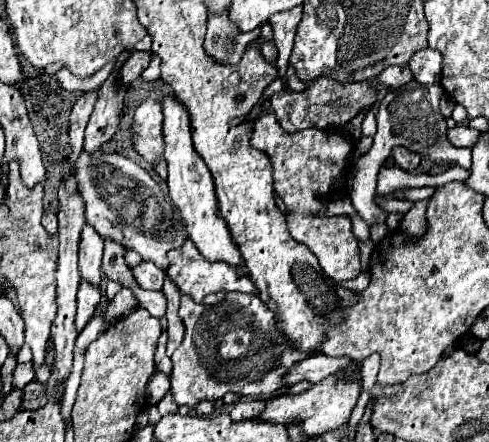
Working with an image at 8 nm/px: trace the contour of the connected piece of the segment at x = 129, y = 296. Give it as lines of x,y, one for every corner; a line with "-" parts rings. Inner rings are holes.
121,289
111,301
109,301
109,305
107,305
107,309
105,309
105,323
115,323
117,319
121,319
121,317
125,317
125,315
129,315
129,311
131,309
135,309
137,307
137,301
135,301
135,297
133,297
133,293
129,293
129,289

